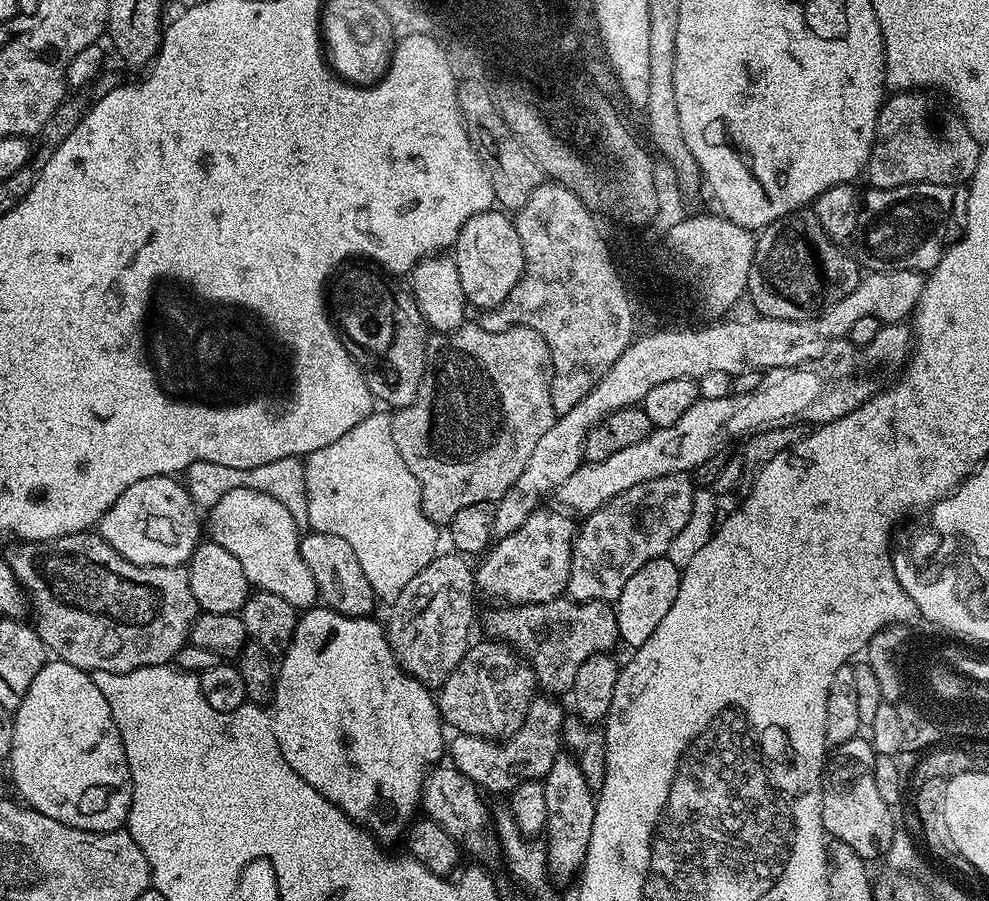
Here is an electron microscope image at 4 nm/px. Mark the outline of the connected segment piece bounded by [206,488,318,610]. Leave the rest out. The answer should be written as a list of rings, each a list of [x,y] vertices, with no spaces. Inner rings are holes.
[[[248,488],[230,490],[206,512],[206,532],[211,543],[230,550],[238,558],[253,589],[278,594],[290,606],[307,610],[317,603],[318,593],[310,566],[302,562],[301,529],[296,527],[289,510],[277,498]],[[208,516],[208,520],[207,520]]]

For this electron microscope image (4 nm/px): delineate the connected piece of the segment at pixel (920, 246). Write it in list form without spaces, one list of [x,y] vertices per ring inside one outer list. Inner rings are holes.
[[[903,184],[897,188],[869,187],[867,191],[860,200],[860,213],[854,233],[855,255],[859,263],[868,272],[914,270],[927,274],[936,268],[944,251],[958,236],[957,189],[950,184]]]

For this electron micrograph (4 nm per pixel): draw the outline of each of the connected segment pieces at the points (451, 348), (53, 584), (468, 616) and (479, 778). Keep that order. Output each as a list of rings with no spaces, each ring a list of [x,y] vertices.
[[[465,322],[452,332],[429,335],[426,370],[422,374],[418,394],[414,398],[414,402],[410,402],[410,406],[399,409],[392,416],[392,429],[394,430],[394,446],[398,446],[398,454],[402,454],[402,462],[406,462],[406,466],[410,466],[410,474],[414,474],[414,478],[418,478],[418,486],[422,494],[422,510],[426,514],[426,518],[430,518],[430,522],[434,522],[438,526],[447,526],[451,524],[454,514],[458,514],[458,510],[464,509],[465,506],[471,506],[474,502],[501,500],[506,494],[506,490],[510,490],[510,486],[514,486],[514,482],[518,482],[518,474],[522,474],[522,470],[526,470],[526,462],[530,462],[530,454],[534,454],[542,434],[546,434],[546,430],[550,430],[550,426],[556,421],[556,411],[550,402],[551,385],[550,350],[546,346],[542,334],[538,334],[538,330],[519,327],[501,332],[487,332],[480,328],[479,323]]]
[[[92,530],[75,532],[69,536],[59,536],[53,540],[20,542],[15,546],[17,548],[12,548],[6,553],[8,565],[15,574],[16,581],[23,586],[30,601],[31,615],[36,615],[36,620],[34,619],[36,633],[42,638],[42,642],[48,647],[49,653],[55,659],[70,662],[70,666],[78,666],[82,671],[89,674],[94,670],[129,672],[130,670],[145,668],[146,666],[158,666],[159,664],[168,664],[175,661],[178,650],[182,650],[184,645],[189,643],[192,635],[192,624],[196,621],[198,609],[196,599],[194,598],[194,590],[190,588],[190,578],[183,567],[138,566],[134,562],[122,558],[122,554],[118,554],[118,550],[114,550],[114,546],[107,544],[102,537]]]
[[[448,550],[448,553],[437,554],[432,561],[398,594],[398,598],[390,605],[392,612],[386,619],[386,635],[390,646],[396,655],[396,661],[404,667],[404,671],[412,676],[418,682],[422,682],[430,690],[439,690],[446,678],[462,662],[466,650],[470,646],[468,640],[468,627],[472,624],[472,615],[476,612],[476,596],[478,589],[476,587],[476,577],[474,575],[473,565],[468,565],[469,561],[463,555],[455,551]]]
[[[548,694],[537,695],[526,714],[526,722],[509,740],[498,741],[487,740],[481,736],[453,735],[453,740],[451,737],[446,748],[447,755],[449,757],[452,755],[451,767],[456,768],[466,778],[470,778],[470,782],[485,793],[504,792],[503,794],[510,794],[520,784],[525,784],[531,780],[543,781],[544,775],[550,770],[550,766],[554,766],[554,758],[558,758],[562,754],[562,733],[566,709],[556,700],[559,699]]]

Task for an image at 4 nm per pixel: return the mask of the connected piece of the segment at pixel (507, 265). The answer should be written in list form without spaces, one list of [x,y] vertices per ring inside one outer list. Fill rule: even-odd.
[[[500,210],[474,214],[474,218],[467,220],[456,239],[454,255],[464,299],[471,307],[473,304],[476,310],[501,304],[524,273],[524,255],[518,230],[513,217]]]

